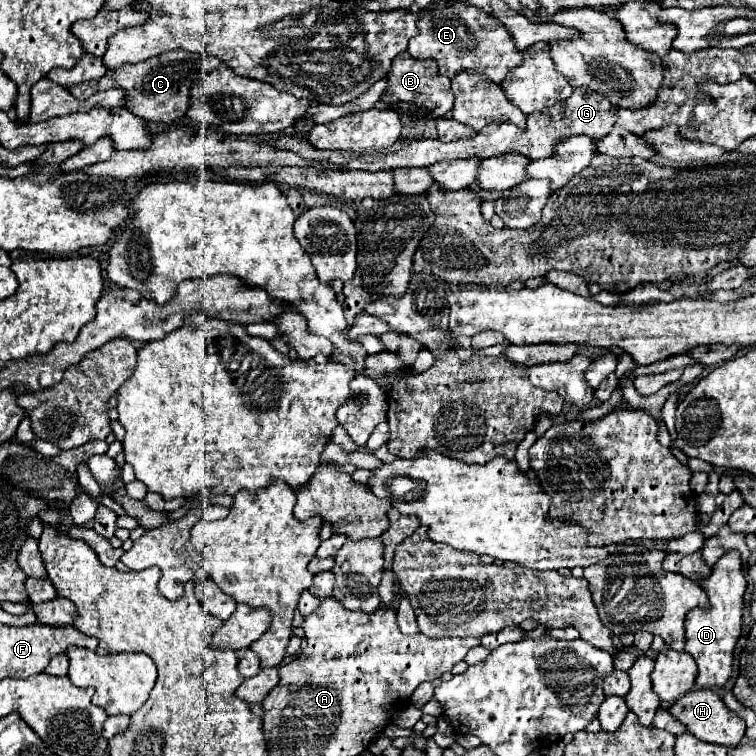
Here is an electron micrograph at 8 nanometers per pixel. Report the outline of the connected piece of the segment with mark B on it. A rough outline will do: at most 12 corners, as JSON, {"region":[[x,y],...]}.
{"region":[[405,50],[393,58],[381,102],[413,104],[411,118],[443,118],[453,108],[437,62]]}

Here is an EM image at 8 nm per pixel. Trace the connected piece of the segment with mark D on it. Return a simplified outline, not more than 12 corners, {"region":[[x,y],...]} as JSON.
{"region":[[729,550],[703,578],[709,610],[685,618],[695,688],[733,672],[747,580]]}

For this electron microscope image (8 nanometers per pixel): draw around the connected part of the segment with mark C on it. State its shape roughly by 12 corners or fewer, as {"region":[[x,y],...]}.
{"region":[[185,50],[125,64],[71,86],[77,100],[121,88],[125,108],[173,122],[189,88],[221,64]]}

